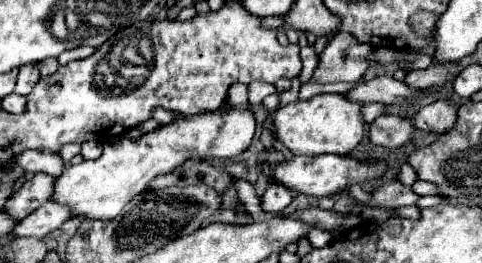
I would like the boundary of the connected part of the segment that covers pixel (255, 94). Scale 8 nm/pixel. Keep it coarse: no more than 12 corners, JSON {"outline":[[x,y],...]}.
{"outline":[[253,81],[248,85],[249,104],[258,105],[276,92],[274,84]]}

